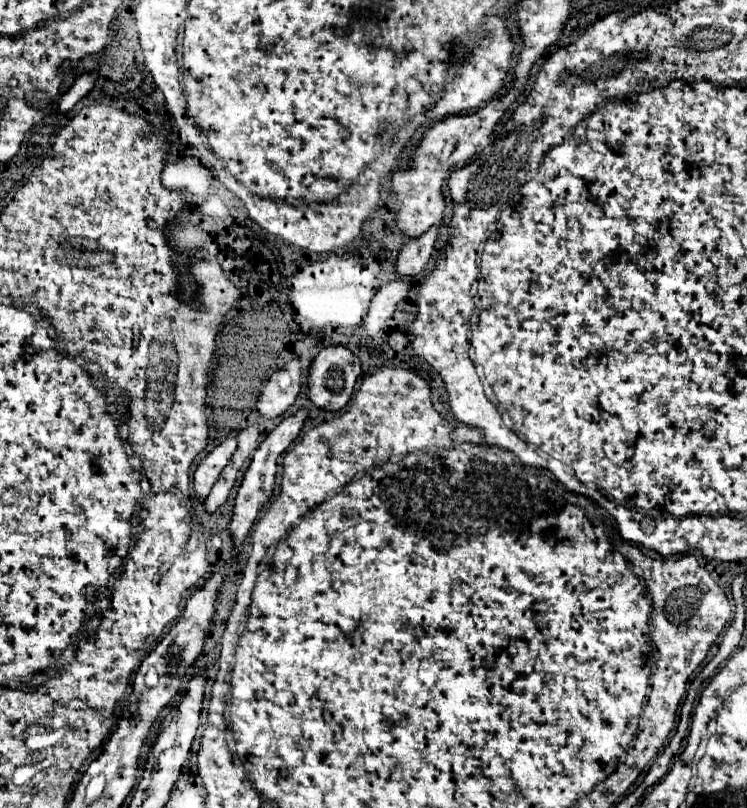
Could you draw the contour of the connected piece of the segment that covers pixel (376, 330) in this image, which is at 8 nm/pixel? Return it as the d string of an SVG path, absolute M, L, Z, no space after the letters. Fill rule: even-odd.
M394 280L394 282L384 284L376 292L376 296L370 302L370 310L364 318L364 330L370 338L378 336L382 332L384 322L394 314L396 306L402 300L408 300L410 288L412 288L412 284L408 280Z

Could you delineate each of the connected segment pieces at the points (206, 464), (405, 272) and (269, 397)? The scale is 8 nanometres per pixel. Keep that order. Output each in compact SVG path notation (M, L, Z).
M230 436L226 438L222 444L218 444L196 468L194 472L194 496L204 502L206 496L210 494L214 482L218 480L220 472L226 468L226 464L230 462L232 454L236 450L236 438Z
M434 226L424 236L408 240L402 246L402 250L398 252L396 274L400 274L400 276L416 276L416 274L420 274L426 268L428 258L434 252L436 234L438 234L438 228Z
M294 358L286 362L282 370L276 370L270 376L258 398L256 412L268 420L282 416L294 404L300 392L300 384L302 384L302 366Z

